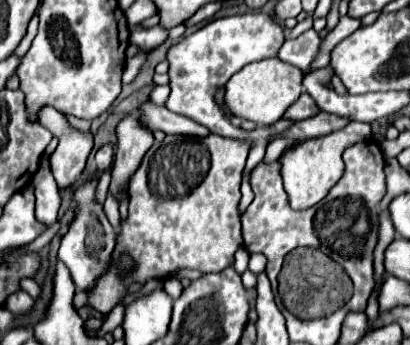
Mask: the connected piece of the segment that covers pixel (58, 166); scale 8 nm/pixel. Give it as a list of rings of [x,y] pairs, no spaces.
[[[70,129],[60,139],[56,151],[50,155],[50,169],[60,189],[68,189],[78,183],[86,159],[92,151],[92,133],[84,135],[78,129]]]

